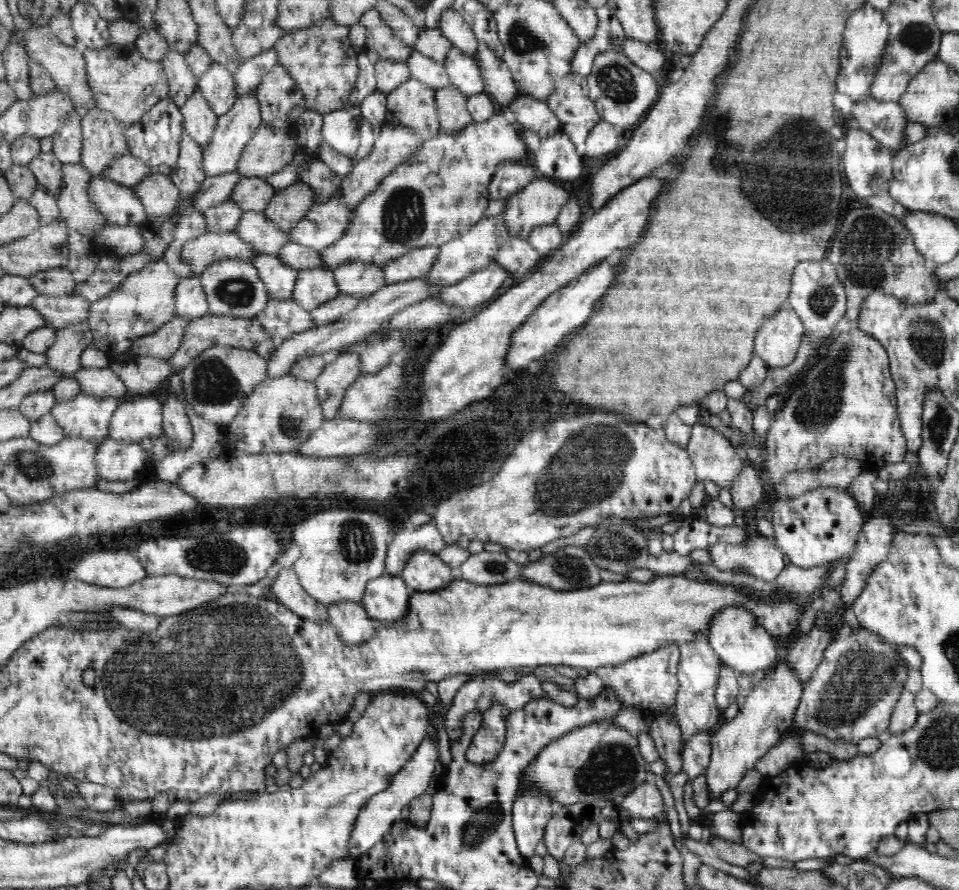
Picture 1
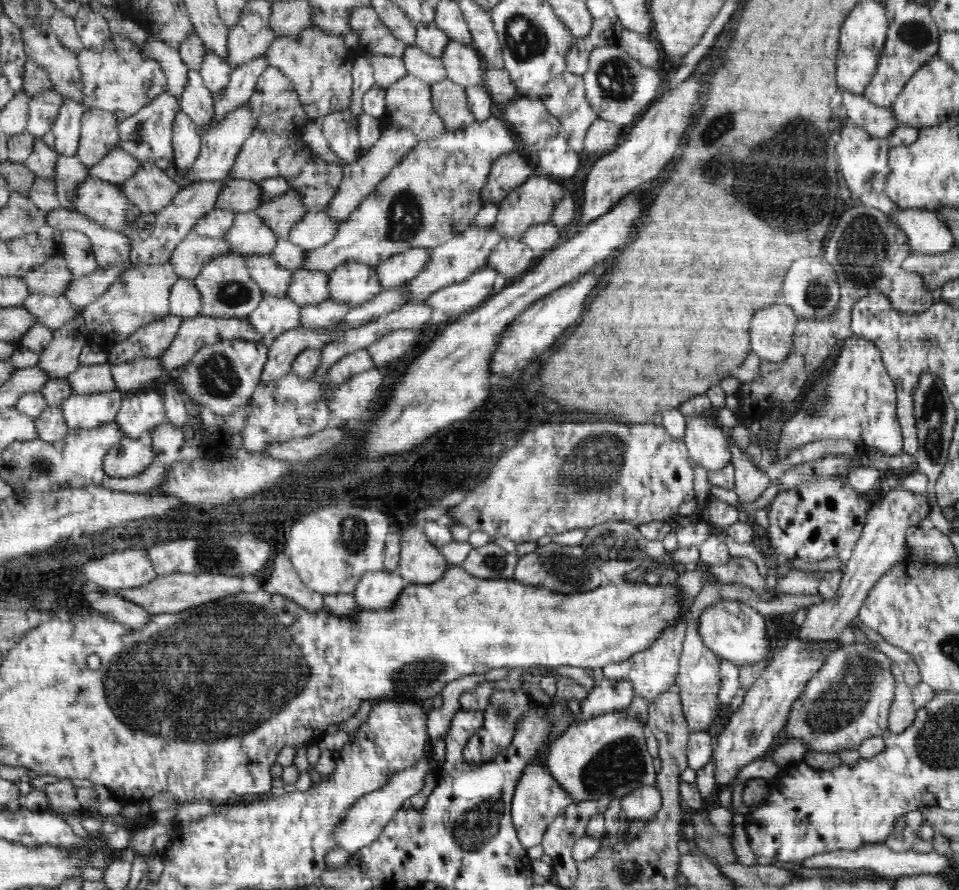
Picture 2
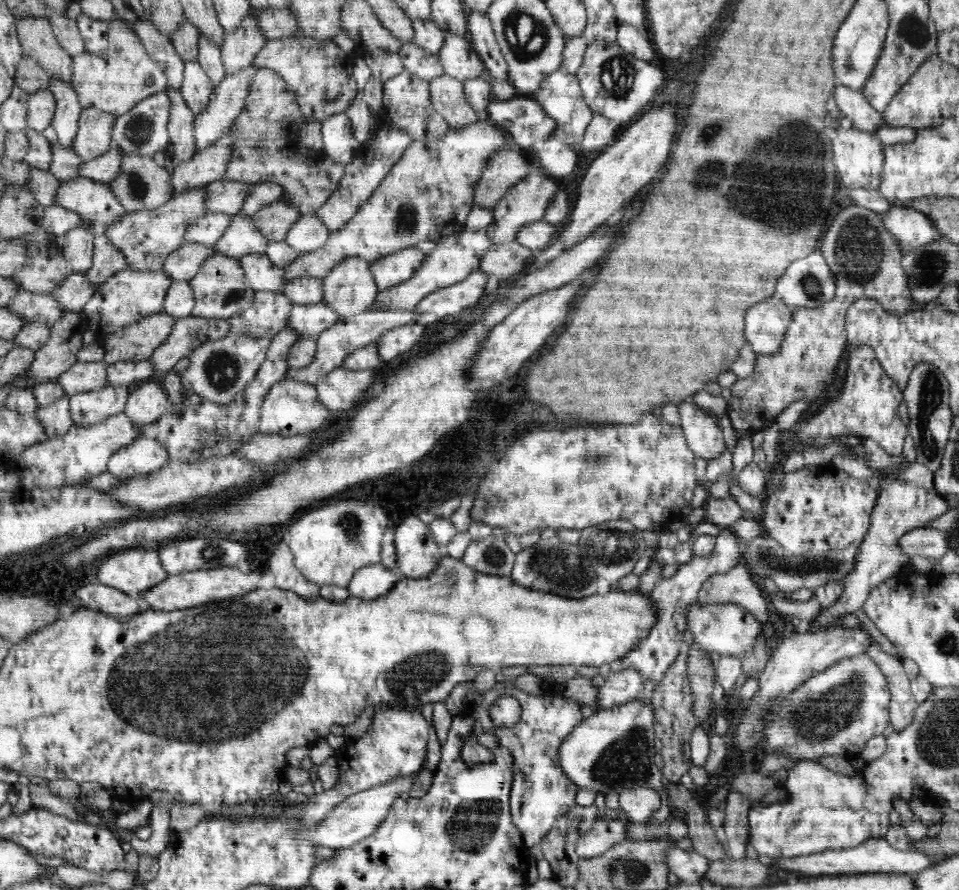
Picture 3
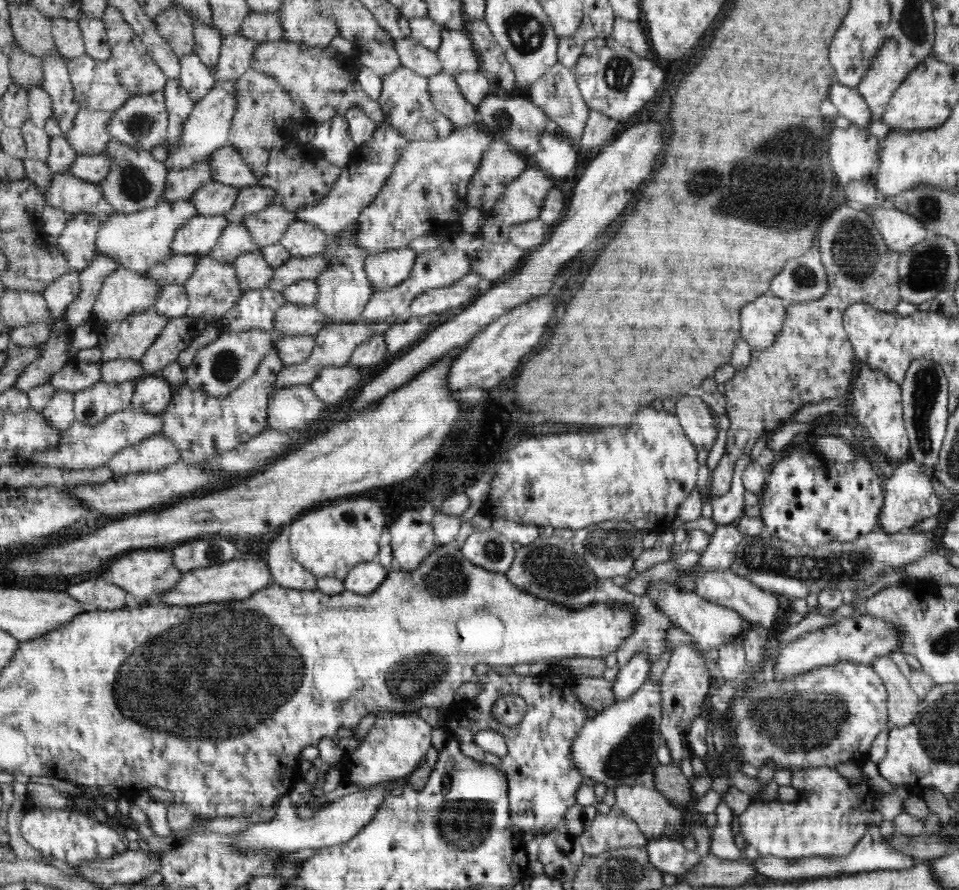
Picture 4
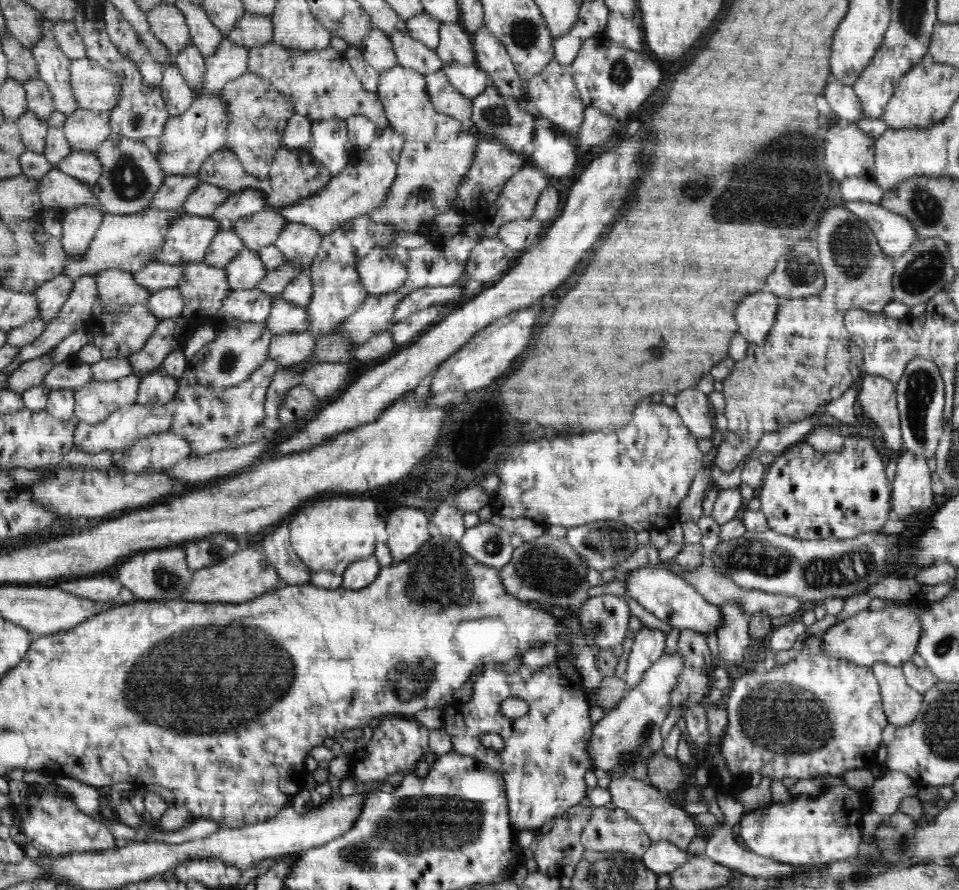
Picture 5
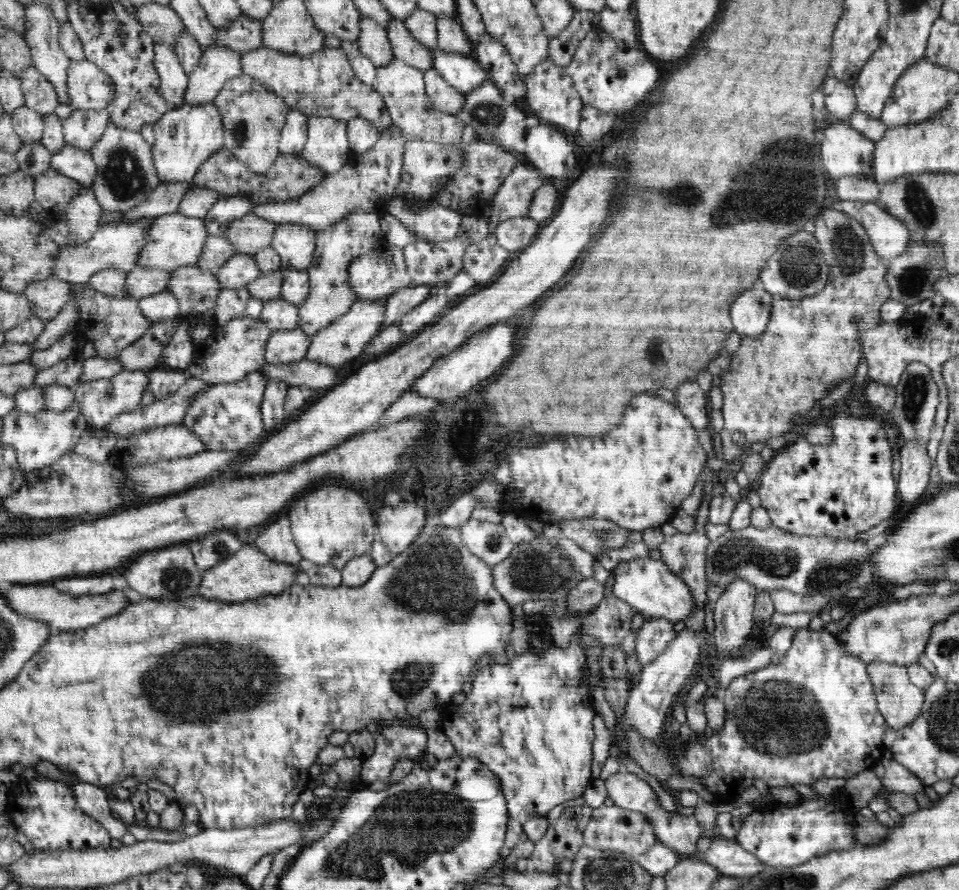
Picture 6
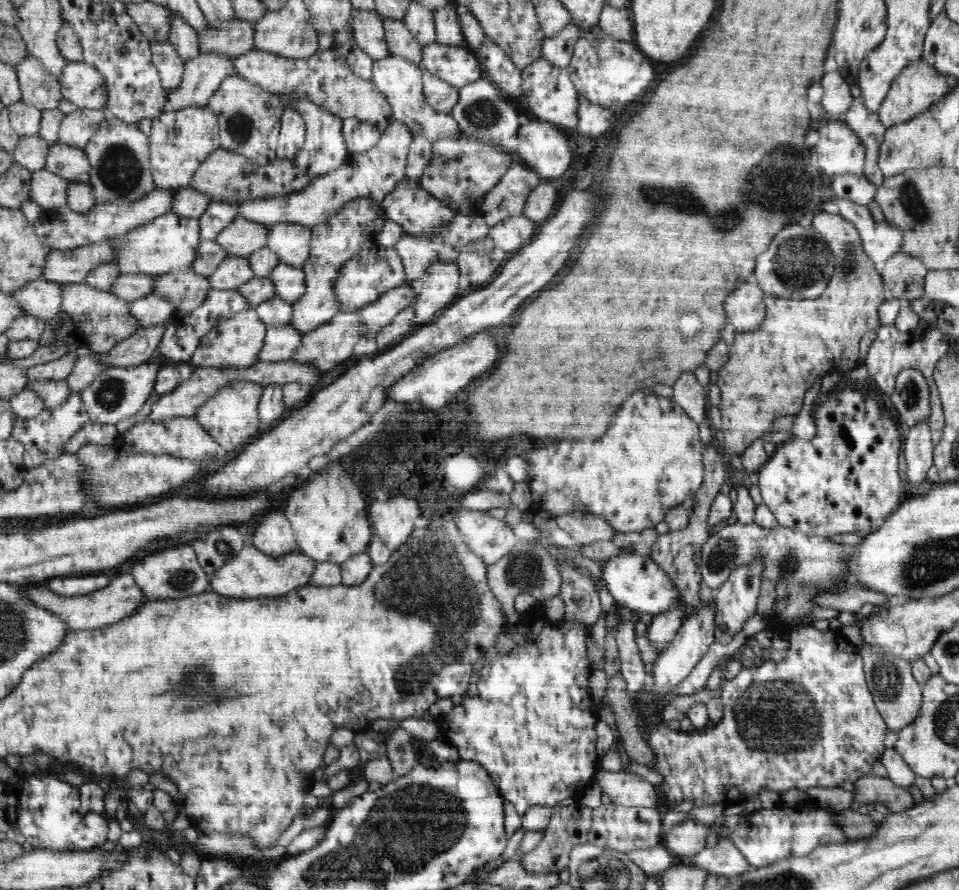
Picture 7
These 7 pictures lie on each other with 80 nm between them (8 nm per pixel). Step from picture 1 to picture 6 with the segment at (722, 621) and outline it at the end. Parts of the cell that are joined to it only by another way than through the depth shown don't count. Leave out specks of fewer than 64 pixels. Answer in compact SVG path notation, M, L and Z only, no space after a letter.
M651 557L632 558L627 563L621 562L614 570L615 582L610 593L624 600L636 612L650 618L665 618L670 622L686 620L697 604L690 588L682 578L670 571L662 560Z

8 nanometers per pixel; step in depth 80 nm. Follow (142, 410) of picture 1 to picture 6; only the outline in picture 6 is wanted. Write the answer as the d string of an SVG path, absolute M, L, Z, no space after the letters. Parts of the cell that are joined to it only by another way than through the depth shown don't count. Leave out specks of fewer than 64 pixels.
M147 370L146 390L142 393L141 404L147 407L154 401L174 394L188 378L185 370Z

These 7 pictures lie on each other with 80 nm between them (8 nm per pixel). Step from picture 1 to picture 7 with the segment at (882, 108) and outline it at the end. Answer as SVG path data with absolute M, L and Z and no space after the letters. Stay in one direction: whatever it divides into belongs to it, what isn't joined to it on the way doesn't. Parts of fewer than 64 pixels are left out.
M836 70L824 73L822 77L822 88L824 88L824 96L822 96L822 108L838 118L853 106L852 93L850 85L846 83L842 75Z

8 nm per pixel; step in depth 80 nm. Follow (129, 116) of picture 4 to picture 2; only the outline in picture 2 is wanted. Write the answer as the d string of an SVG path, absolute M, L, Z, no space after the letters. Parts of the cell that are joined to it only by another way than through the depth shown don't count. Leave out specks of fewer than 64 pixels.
M168 92L158 94L153 102L139 111L131 118L118 121L118 144L126 152L141 162L152 162L164 158L171 162L174 158L174 147L172 147L172 130L175 119L179 114L179 100Z

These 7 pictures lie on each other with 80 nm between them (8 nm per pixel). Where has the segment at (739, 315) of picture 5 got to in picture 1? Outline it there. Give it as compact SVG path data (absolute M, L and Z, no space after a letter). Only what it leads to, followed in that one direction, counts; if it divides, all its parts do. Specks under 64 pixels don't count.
M784 306L780 308L780 312L776 314L776 318L768 320L756 334L756 350L755 354L765 360L768 368L784 367L792 364L802 342L802 336L805 334L805 328L801 318L790 308Z

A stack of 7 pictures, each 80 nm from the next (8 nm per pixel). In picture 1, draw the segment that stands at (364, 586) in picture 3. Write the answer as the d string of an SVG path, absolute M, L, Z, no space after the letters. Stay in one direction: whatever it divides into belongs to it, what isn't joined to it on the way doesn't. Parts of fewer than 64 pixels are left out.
M384 574L368 582L362 606L371 619L390 626L406 616L411 594L401 575Z

